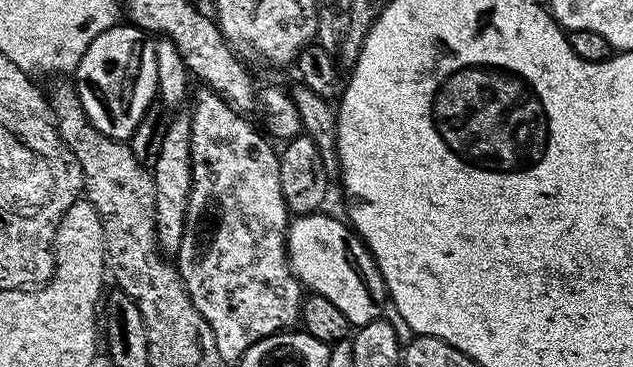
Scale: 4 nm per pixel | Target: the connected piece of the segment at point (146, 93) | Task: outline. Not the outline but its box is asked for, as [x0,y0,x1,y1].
[74,25,157,141]

